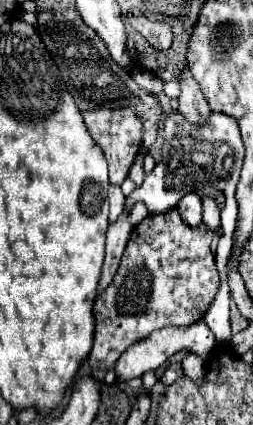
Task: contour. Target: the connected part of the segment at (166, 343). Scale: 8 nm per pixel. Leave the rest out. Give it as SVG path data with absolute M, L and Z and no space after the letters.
M200 321L196 325L188 325L188 329L172 329L172 325L170 325L168 329L158 329L156 333L152 333L152 337L148 337L144 341L138 341L136 345L132 345L132 349L126 349L124 357L120 357L114 371L116 371L118 381L128 381L132 377L142 377L146 371L154 371L154 369L162 367L166 363L166 359L172 357L178 351L186 351L186 353L192 351L206 361L208 353L212 353L214 345L216 345L216 339L214 339L212 331L208 329L208 325L204 321Z

